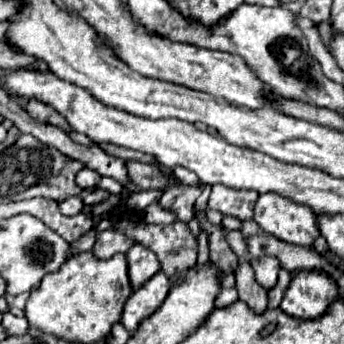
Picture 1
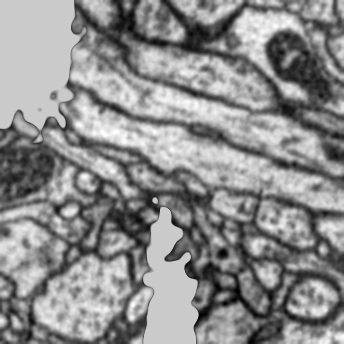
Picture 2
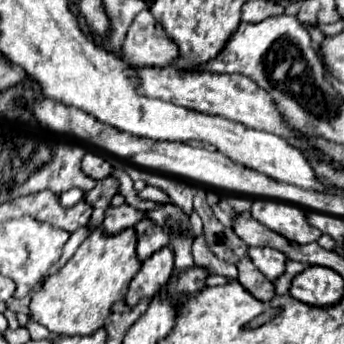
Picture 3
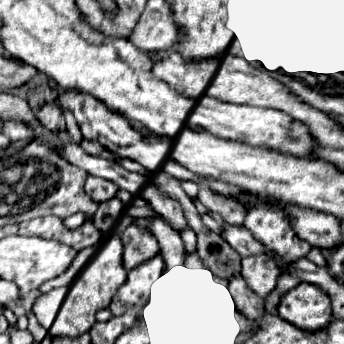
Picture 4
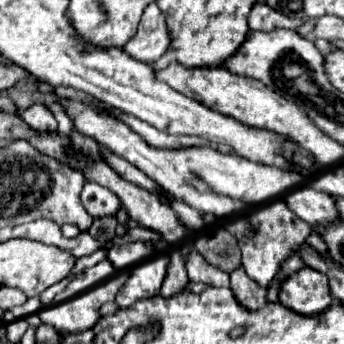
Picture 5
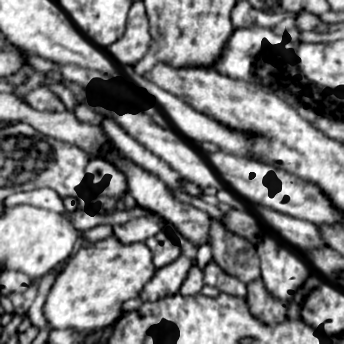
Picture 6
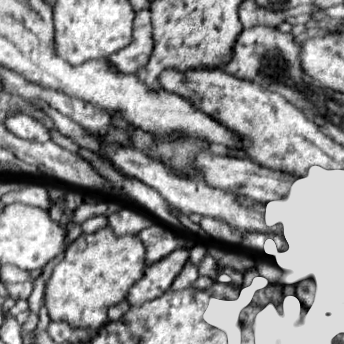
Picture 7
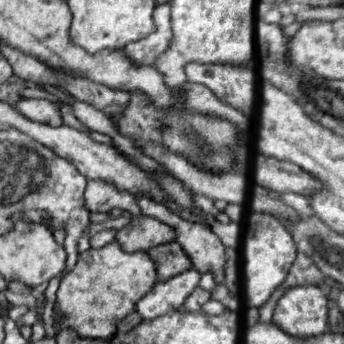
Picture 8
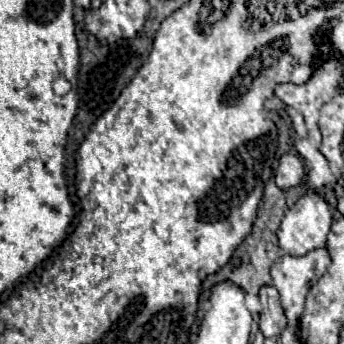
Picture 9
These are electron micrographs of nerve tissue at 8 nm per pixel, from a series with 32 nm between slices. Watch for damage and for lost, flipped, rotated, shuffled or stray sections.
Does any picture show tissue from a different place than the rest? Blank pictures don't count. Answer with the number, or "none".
9

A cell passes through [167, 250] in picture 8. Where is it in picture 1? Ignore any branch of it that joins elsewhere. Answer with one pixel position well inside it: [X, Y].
[142, 263]

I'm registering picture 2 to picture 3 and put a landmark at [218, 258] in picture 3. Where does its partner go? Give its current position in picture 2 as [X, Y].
[220, 274]

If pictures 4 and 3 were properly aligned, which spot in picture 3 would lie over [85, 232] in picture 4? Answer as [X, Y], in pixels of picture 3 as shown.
[78, 211]

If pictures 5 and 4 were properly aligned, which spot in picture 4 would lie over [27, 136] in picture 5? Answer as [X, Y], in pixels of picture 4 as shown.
[39, 137]

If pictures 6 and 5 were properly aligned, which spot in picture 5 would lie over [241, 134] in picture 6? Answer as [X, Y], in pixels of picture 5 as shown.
[258, 137]

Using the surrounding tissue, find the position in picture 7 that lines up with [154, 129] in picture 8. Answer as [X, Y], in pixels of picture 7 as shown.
[132, 141]

